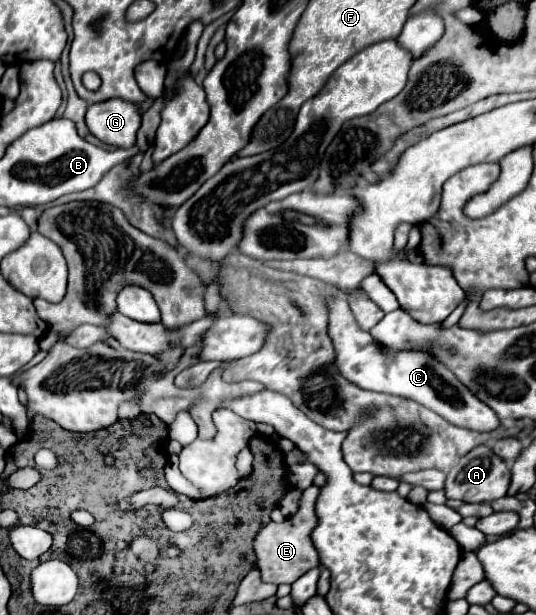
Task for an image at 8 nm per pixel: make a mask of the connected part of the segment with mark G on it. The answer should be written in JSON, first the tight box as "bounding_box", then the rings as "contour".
{"bounding_box":[85,98,141,148],"contour":[[[111,98],[91,104],[85,122],[91,134],[101,142],[129,148],[135,144],[135,134],[141,126],[141,114],[137,114],[137,106],[133,106],[131,102]]]}

